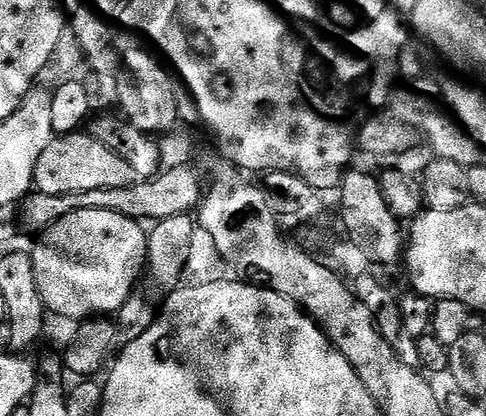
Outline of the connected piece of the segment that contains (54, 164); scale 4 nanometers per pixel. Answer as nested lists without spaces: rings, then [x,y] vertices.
[[[76,132],[72,136],[61,136],[53,140],[45,151],[43,160],[37,163],[35,188],[52,196],[81,195],[86,191],[102,191],[116,187],[130,187],[137,183],[134,168],[91,135]]]

